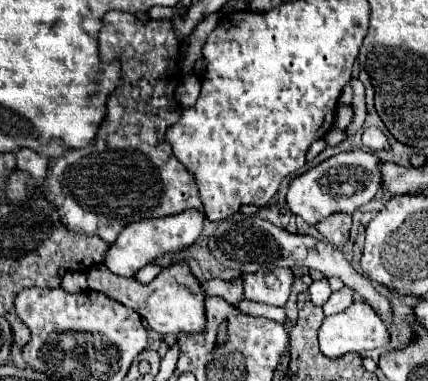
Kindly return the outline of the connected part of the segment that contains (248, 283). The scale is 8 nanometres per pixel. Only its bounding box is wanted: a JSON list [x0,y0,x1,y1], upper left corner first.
[242,270,292,306]

